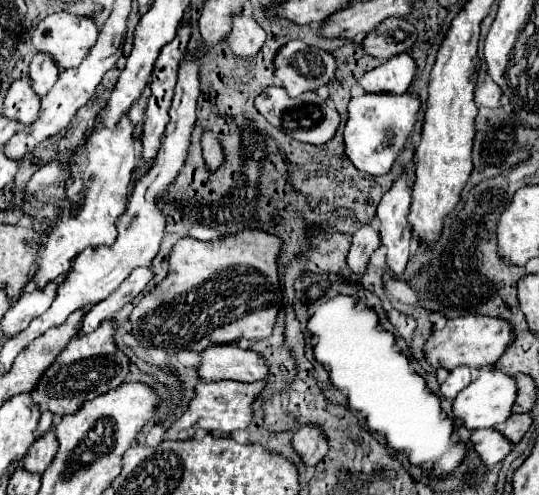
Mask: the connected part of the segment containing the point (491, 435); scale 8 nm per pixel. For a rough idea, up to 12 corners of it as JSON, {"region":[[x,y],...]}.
{"region":[[495,428],[473,430],[471,446],[491,468],[513,444]]}

